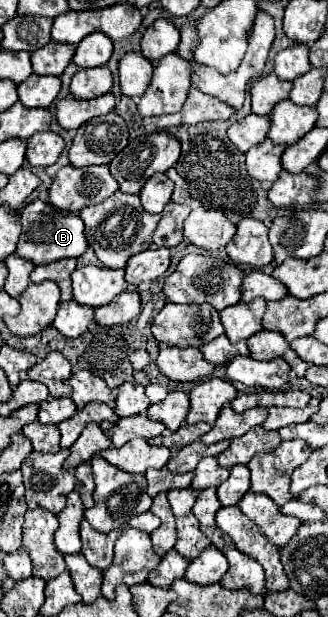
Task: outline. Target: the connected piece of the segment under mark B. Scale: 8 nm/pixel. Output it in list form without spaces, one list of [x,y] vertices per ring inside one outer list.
[[[34,200],[22,210],[20,222],[22,222],[22,232],[20,232],[16,254],[22,256],[24,260],[30,260],[36,266],[48,264],[54,260],[62,260],[62,258],[78,258],[88,248],[88,242],[84,238],[82,218],[76,214],[62,216],[58,210],[54,210],[50,204],[42,200]]]

